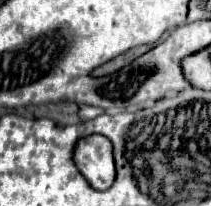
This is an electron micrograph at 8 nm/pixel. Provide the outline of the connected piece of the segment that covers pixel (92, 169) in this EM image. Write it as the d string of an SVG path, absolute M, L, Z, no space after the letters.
M87 136L75 146L75 164L95 190L109 190L115 182L113 146L105 136Z

